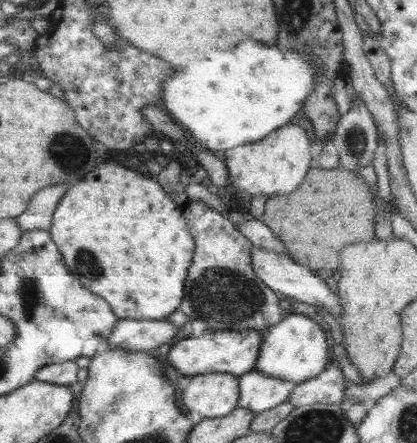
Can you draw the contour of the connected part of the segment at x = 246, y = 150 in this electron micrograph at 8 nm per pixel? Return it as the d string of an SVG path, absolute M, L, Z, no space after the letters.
M290 123L283 128L276 129L261 141L241 145L221 155L230 173L228 190L217 190L217 195L224 200L227 200L232 191L238 191L248 200L259 197L259 195L270 197L277 194L290 194L304 183L311 169L309 161L313 159L309 133L303 127Z

